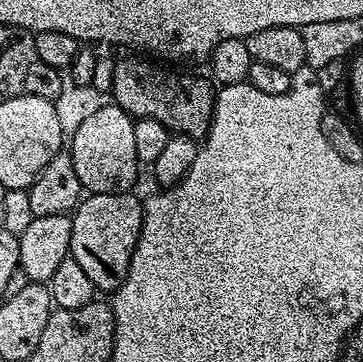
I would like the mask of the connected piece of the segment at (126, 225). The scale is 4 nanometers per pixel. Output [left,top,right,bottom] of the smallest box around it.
[70,193,143,292]

